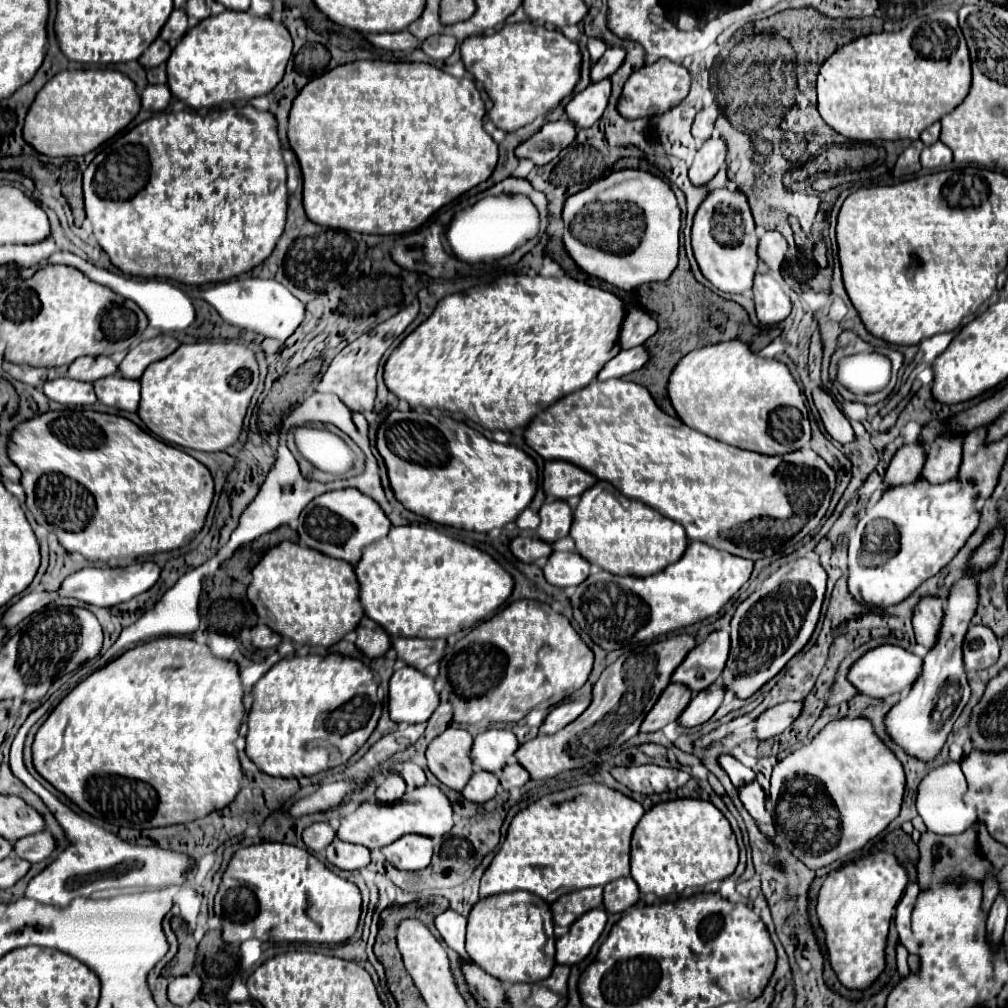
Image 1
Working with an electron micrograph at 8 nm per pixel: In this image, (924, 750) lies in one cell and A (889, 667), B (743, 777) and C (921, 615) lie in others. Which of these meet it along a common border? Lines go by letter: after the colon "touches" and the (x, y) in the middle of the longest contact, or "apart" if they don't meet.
A: touches (918, 676)
B: apart
C: touches (939, 626)

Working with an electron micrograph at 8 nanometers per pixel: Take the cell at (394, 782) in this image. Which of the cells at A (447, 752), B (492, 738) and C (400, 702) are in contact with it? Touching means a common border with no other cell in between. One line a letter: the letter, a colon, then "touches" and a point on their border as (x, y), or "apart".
A: apart
B: apart
C: apart

